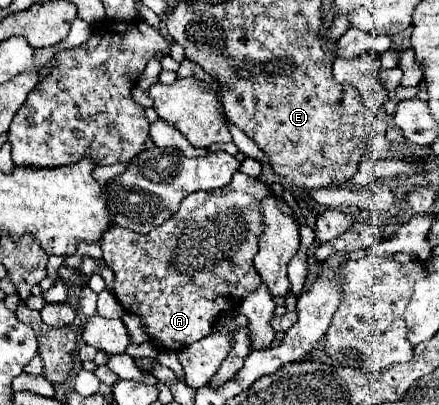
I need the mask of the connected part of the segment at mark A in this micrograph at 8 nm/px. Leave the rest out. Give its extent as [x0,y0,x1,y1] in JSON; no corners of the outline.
[100,172,272,352]

